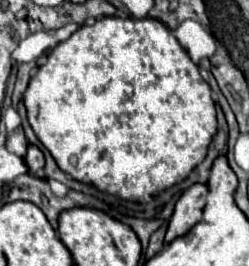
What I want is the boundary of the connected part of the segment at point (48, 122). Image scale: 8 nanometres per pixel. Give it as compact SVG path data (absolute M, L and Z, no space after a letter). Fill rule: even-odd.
M105 16L99 18L95 24L91 26L81 26L77 32L71 34L69 40L57 44L49 58L47 64L37 68L37 74L31 78L27 90L25 90L25 108L27 108L27 118L29 124L33 128L33 132L37 134L37 138L41 140L41 144L51 152L51 156L55 158L57 166L69 174L71 178L85 182L85 184L93 184L95 188L107 192L107 194L115 194L119 198L125 200L137 200L141 202L147 196L155 196L157 192L181 182L183 178L187 178L187 174L205 160L209 142L213 138L213 134L217 132L217 118L215 118L215 102L211 98L211 88L209 84L201 78L197 64L193 64L193 60L189 58L189 54L183 50L183 46L177 42L177 38L169 32L169 28L161 22L157 22L155 18L117 18L117 16ZM71 158L77 158L77 164L71 162Z

